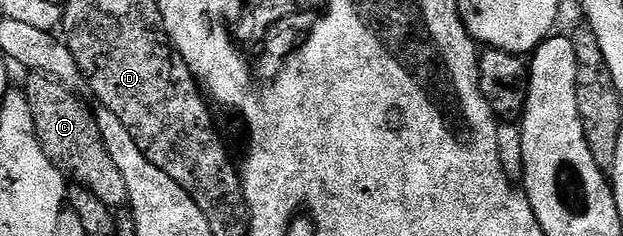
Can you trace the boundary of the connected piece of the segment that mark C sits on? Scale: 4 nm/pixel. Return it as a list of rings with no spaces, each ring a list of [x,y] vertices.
[[[31,76],[28,79],[28,82],[25,83],[27,99],[29,108],[33,112],[35,135],[45,156],[49,156],[51,163],[74,185],[84,186],[89,192],[93,192],[93,196],[97,196],[97,200],[101,200],[101,204],[112,208],[122,207],[127,202],[125,182],[121,180],[121,172],[117,172],[117,164],[113,164],[113,160],[101,140],[101,132],[95,123],[94,113],[90,109],[87,111],[86,104],[78,98],[80,95],[76,91],[67,89],[60,82],[55,82],[46,76]]]

